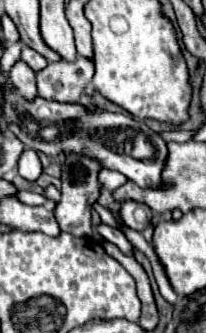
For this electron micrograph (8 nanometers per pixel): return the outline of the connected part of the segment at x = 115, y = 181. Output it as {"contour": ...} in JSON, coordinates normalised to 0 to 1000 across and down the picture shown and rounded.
{"contour":[[[495,502],[495,520],[476,520],[476,544],[485,544],[524,574],[553,574],[563,562],[583,562],[583,556],[612,550],[612,532],[602,532],[592,520],[553,520],[544,508]]]}

